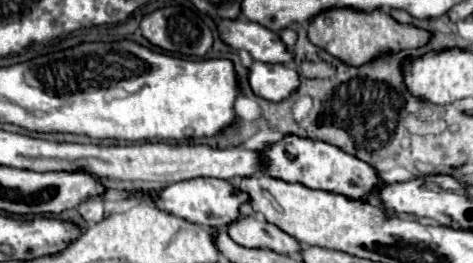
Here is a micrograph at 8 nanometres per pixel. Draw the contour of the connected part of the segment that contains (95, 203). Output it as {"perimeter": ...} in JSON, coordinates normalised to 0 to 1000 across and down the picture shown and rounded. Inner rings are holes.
{"perimeter":[[[182,760],[165,783],[165,806],[182,844],[211,844],[220,829],[216,760]]]}

